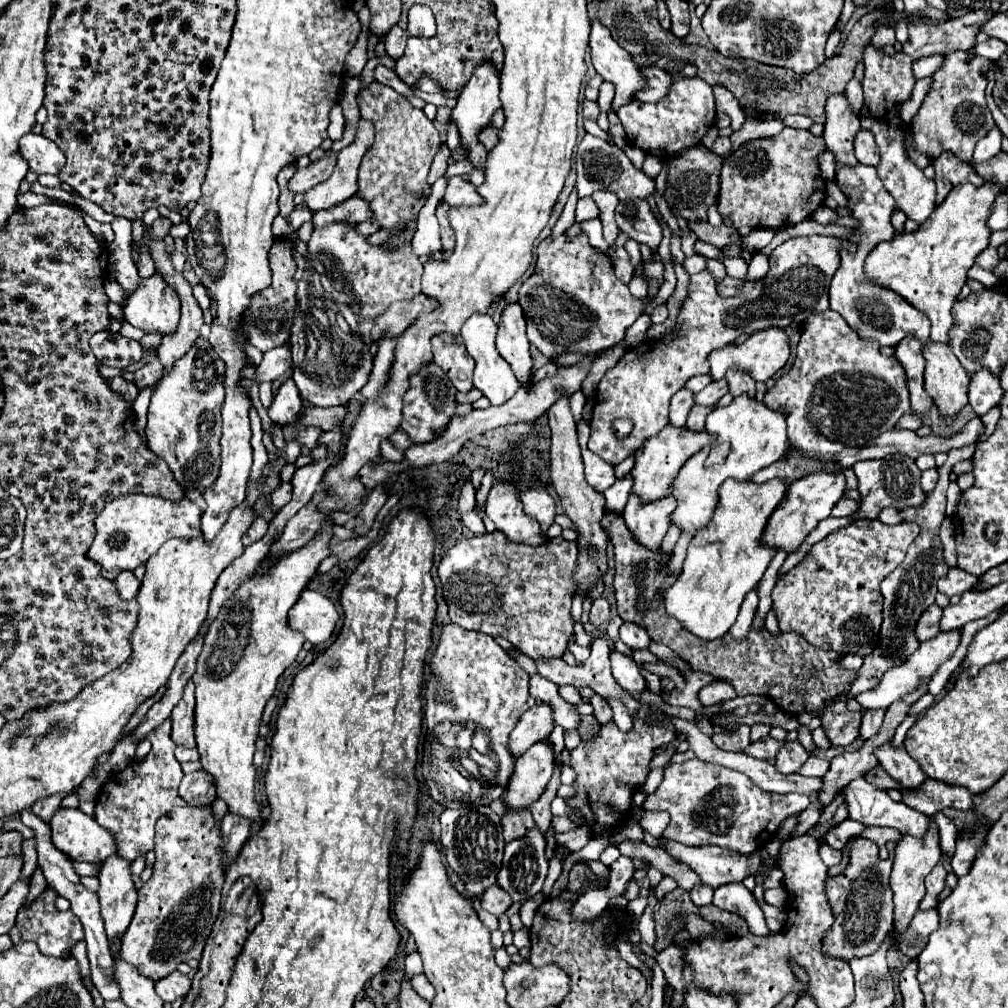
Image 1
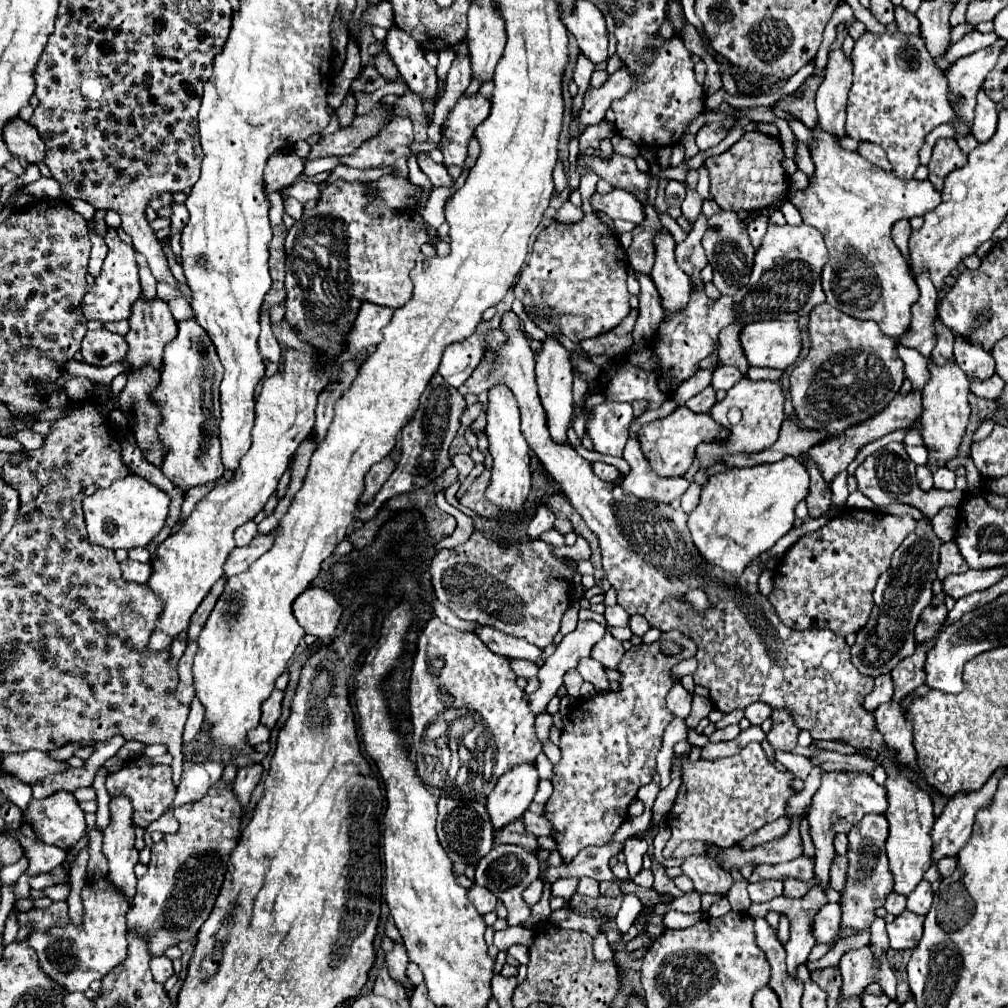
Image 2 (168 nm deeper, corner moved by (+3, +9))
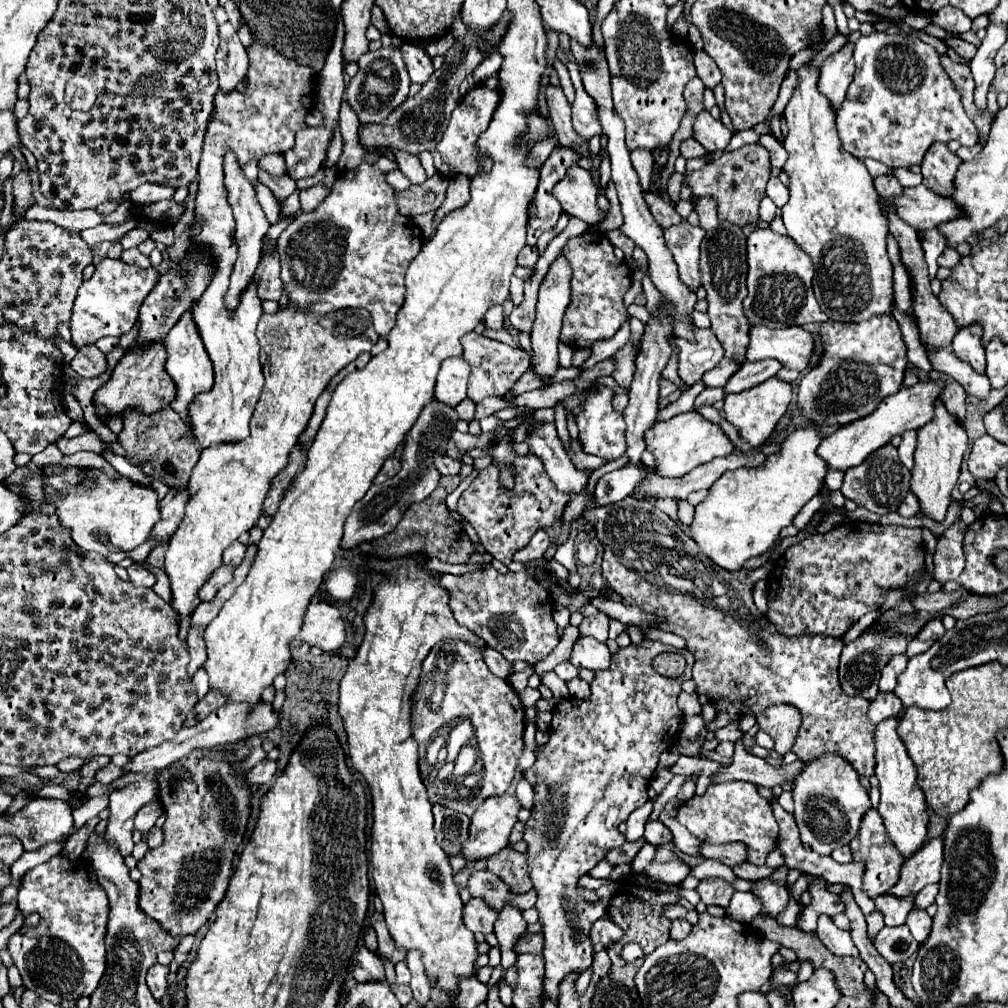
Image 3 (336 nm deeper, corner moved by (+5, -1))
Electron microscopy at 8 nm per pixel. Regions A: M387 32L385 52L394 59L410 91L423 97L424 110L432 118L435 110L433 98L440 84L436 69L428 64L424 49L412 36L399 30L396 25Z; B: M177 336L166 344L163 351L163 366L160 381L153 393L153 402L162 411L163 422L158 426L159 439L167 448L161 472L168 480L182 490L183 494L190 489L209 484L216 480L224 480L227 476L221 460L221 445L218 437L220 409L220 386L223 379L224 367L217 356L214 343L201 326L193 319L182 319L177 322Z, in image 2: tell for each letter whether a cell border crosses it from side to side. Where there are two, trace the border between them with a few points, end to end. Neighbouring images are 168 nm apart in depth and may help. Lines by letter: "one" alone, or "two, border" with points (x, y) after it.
A: one
B: one

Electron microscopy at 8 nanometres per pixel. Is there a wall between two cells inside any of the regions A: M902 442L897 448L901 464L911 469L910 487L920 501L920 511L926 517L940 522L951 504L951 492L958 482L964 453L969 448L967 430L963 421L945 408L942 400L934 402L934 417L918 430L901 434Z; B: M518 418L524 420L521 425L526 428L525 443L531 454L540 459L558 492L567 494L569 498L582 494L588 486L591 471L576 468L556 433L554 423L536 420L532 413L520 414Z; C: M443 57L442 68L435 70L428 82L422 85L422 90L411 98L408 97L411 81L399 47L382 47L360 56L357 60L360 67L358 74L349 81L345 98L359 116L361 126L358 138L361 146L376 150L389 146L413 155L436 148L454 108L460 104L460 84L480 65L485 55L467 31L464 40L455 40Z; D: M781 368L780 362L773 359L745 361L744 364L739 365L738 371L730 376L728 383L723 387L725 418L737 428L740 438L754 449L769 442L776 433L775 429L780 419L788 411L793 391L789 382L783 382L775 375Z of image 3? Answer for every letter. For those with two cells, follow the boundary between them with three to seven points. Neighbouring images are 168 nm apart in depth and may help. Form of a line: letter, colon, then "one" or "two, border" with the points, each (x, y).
A: two, border (917, 430), (916, 445), (912, 455), (914, 463), (911, 469)
B: one
C: two, border (407, 96), (381, 122), (361, 124)
D: two, border (775, 375), (768, 377), (762, 383), (725, 395)

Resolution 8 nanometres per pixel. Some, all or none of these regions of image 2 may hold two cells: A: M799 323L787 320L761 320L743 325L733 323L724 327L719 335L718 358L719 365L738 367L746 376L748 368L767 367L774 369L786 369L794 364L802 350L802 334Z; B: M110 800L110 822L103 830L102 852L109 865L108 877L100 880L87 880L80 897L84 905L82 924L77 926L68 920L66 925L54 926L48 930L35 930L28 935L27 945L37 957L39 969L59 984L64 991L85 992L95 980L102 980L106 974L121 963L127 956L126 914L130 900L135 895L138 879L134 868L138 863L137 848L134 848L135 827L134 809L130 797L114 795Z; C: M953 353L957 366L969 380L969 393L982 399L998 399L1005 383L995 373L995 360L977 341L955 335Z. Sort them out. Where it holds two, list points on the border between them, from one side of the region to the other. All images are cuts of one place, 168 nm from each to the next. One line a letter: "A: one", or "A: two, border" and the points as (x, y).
A: two, border (743, 325), (739, 341), (743, 354), (750, 365)
B: two, border (107, 878), (117, 889), (129, 900)
C: two, border (994, 372), (989, 377), (981, 379), (968, 377)

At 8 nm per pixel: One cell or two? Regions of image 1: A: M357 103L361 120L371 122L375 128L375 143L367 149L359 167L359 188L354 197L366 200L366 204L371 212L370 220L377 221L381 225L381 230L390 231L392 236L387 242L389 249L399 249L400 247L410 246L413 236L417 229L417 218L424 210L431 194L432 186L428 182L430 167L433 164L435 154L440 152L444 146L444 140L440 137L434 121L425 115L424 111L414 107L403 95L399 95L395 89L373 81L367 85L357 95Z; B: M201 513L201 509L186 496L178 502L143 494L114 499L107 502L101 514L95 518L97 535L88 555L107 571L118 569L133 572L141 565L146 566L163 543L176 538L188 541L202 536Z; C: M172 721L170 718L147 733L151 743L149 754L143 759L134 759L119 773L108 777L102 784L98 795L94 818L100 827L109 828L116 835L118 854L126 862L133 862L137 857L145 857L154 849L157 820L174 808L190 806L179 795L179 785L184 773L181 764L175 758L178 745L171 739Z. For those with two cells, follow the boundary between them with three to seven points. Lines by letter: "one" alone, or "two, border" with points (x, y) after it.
A: one
B: one
C: one

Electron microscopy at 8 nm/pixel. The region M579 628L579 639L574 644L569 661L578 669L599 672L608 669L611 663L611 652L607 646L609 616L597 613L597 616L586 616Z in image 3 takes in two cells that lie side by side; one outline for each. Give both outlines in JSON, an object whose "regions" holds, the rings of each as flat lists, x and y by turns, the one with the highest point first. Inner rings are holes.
{"regions":[[[597,613,597,616,586,616,580,623,579,637,591,637,598,642,608,640,609,616,606,613]],[[579,637,574,644,569,661,578,669,587,669,595,673,608,669,611,658,607,644,591,637]]]}

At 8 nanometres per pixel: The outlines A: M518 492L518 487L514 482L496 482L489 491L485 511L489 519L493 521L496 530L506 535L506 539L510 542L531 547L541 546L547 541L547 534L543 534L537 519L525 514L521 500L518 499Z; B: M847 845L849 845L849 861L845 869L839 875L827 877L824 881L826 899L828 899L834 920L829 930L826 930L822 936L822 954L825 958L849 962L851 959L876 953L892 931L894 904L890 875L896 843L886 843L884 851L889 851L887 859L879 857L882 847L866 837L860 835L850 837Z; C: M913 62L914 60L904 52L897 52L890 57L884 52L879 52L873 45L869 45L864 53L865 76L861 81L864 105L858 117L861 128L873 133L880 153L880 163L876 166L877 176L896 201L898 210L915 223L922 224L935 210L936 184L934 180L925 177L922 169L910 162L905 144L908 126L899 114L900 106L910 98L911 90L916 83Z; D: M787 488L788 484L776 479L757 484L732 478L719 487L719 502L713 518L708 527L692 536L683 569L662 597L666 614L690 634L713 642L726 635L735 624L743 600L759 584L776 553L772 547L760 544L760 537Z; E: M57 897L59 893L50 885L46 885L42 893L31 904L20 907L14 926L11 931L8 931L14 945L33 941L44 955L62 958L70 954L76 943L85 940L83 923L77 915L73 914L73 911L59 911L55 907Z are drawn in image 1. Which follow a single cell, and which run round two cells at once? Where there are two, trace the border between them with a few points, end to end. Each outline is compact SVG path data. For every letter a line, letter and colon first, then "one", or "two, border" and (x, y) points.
A: one
B: one
C: one
D: one
E: one

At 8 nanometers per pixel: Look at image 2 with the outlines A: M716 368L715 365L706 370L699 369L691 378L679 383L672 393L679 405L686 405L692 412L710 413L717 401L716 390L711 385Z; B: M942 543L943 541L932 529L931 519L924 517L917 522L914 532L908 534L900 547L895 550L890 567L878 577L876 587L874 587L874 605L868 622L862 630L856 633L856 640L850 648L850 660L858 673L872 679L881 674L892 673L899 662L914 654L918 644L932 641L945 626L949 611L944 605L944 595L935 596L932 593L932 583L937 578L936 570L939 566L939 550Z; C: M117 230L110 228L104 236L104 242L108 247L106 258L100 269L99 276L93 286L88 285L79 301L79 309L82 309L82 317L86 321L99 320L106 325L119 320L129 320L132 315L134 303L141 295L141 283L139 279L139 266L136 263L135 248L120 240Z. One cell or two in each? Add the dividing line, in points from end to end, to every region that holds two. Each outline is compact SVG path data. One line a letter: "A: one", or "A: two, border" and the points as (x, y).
A: two, border (711, 385), (707, 385), (695, 393), (685, 404)
B: two, border (934, 595), (915, 623), (913, 631), (914, 641), (917, 644)
C: one

